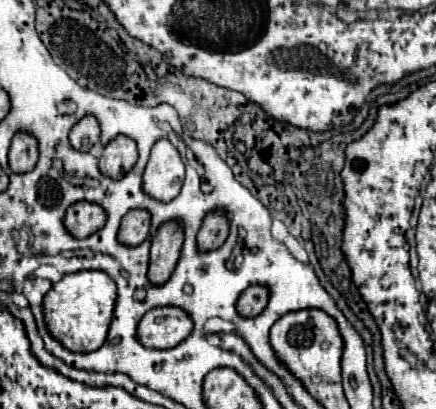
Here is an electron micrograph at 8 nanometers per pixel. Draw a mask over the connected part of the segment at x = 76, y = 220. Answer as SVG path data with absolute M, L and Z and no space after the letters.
M75 202L73 206L67 208L65 214L65 228L71 236L75 238L87 238L105 224L105 210L99 204L93 202Z

